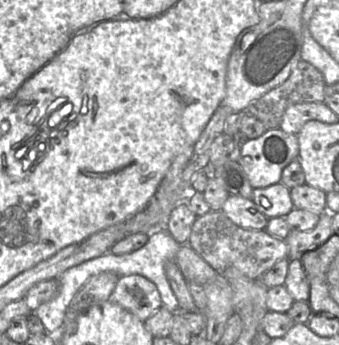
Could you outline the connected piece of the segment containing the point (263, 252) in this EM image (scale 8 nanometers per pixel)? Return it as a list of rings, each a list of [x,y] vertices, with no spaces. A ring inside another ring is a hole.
[[[211,210],[197,217],[187,244],[218,274],[222,274],[229,267],[235,267],[249,279],[260,279],[277,261],[286,257],[290,259],[290,250],[284,239],[276,238],[265,230],[241,228],[221,210]]]

